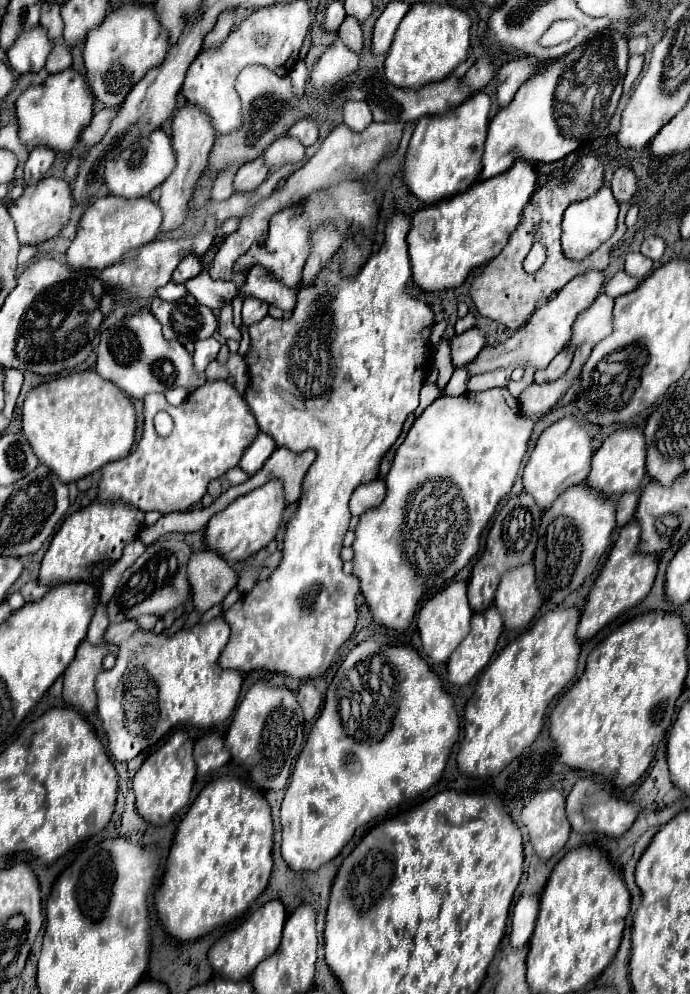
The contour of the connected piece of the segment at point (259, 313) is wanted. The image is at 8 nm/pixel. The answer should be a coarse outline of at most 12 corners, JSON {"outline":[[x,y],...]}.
{"outline":[[244,298],[242,324],[254,324],[268,314],[256,298]]}

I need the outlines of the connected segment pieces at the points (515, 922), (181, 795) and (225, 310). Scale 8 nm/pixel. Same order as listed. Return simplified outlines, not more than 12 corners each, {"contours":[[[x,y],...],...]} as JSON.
{"contours":[[[522,894],[512,912],[512,946],[526,946],[540,898]],[[178,730],[134,776],[136,810],[162,826],[188,804],[192,738]],[[226,303],[220,310],[218,331],[226,339],[240,340],[234,328],[233,308]]]}

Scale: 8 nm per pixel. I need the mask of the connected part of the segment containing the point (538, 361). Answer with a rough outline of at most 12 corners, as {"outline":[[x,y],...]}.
{"outline":[[570,280],[504,344],[485,347],[470,376],[508,366],[546,368],[604,282]]}

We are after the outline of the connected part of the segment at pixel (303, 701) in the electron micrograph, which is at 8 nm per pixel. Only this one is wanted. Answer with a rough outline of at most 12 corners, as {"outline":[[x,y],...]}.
{"outline":[[304,680],[296,692],[306,720],[320,712],[322,696]]}

